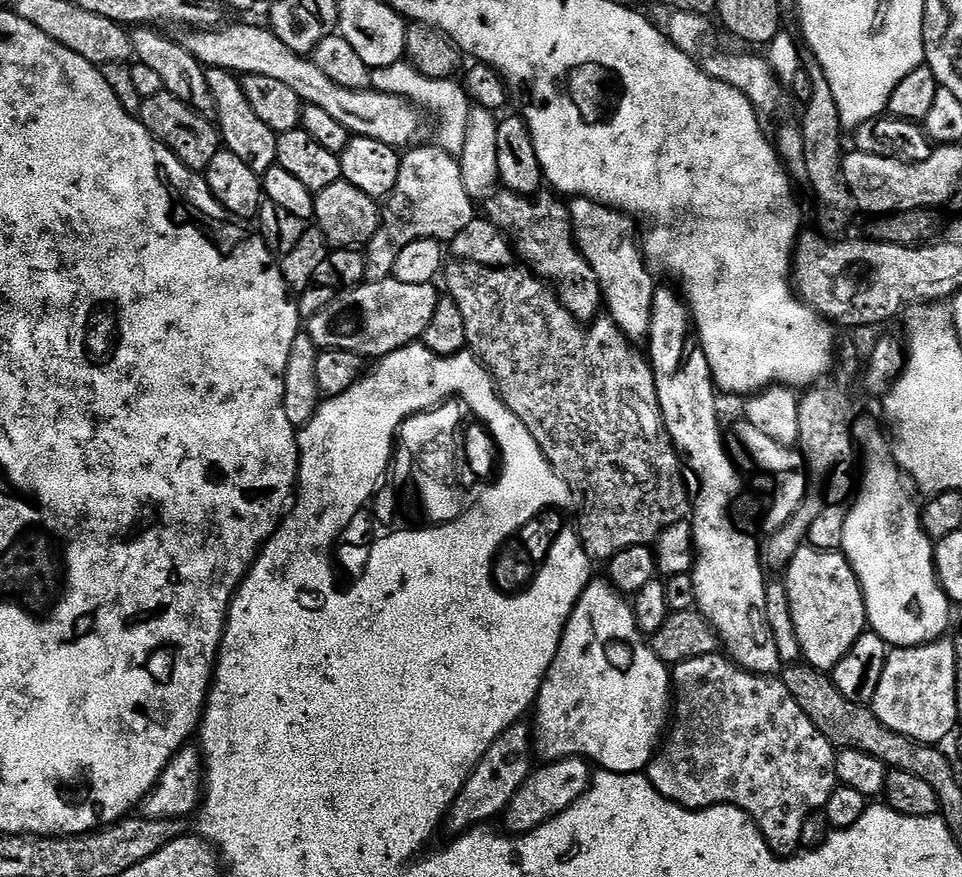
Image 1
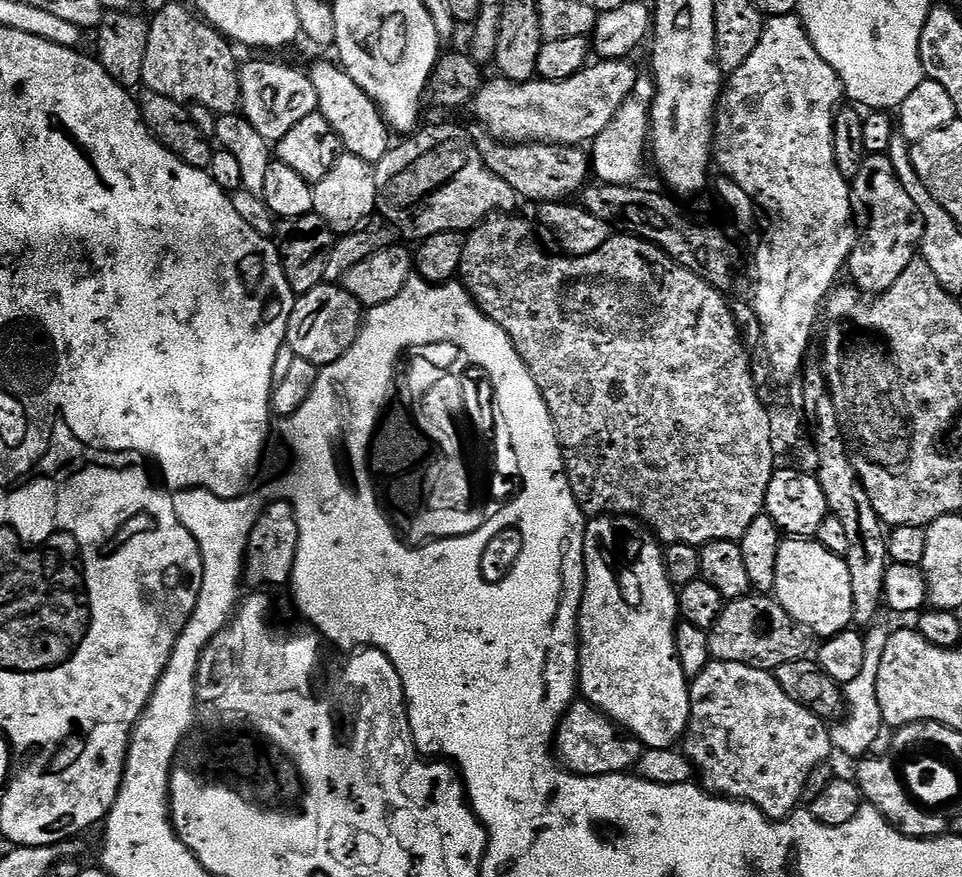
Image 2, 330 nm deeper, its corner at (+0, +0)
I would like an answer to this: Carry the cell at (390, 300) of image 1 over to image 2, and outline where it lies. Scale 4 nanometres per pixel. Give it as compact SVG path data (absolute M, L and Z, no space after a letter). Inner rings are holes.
M319 282L305 296L297 299L288 323L287 347L297 358L323 366L337 363L348 355L350 346L358 338L366 315L365 309L343 286L336 282Z

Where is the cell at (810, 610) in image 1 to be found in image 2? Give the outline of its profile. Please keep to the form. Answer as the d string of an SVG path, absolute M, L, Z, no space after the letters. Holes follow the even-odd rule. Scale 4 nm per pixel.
M788 538L781 543L774 598L790 614L792 623L799 624L813 637L837 636L853 623L847 559L832 553L816 538Z

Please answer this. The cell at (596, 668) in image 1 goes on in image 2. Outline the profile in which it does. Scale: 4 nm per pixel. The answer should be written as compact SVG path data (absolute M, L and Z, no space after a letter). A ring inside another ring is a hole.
M606 515L589 519L582 535L584 538L584 597L580 600L578 621L579 695L589 704L594 705L602 715L612 719L629 737L639 740L645 749L673 747L688 728L690 684L682 674L682 666L676 657L676 625L680 615L680 601L677 589L673 588L670 578L666 574L664 548L659 540L650 535L647 527L642 526L639 520L634 520L629 515Z

